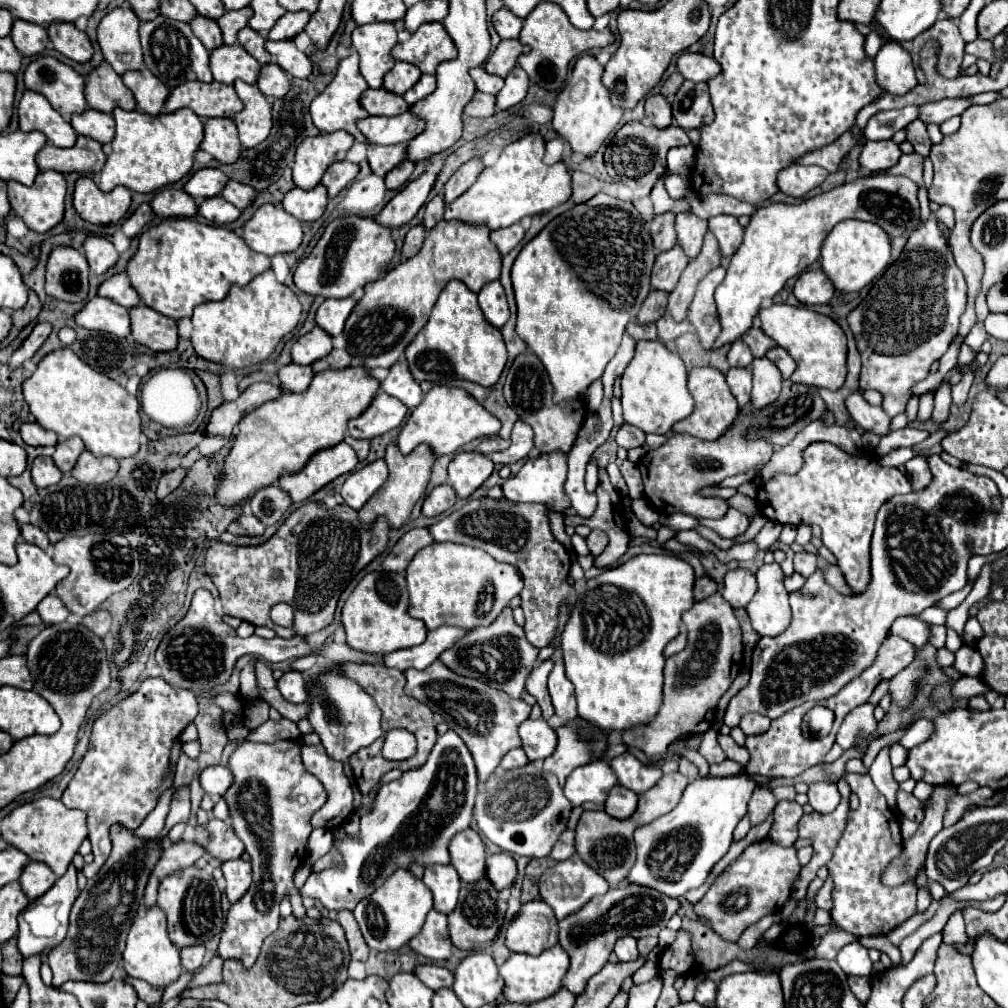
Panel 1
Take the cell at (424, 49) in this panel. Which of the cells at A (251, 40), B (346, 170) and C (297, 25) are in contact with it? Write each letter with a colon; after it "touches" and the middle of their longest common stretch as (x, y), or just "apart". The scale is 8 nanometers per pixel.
A: apart
B: apart
C: apart

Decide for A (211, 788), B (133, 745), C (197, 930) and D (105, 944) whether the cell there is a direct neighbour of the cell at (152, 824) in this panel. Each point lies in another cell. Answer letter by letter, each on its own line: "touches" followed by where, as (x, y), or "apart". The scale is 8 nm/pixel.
A: apart
B: touches (154, 808)
C: apart
D: touches (142, 838)

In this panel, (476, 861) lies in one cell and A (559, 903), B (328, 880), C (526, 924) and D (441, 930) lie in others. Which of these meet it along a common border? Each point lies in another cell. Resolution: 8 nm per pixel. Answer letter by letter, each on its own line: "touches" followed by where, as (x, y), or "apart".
A: apart
B: touches (450, 840)
C: apart
D: apart

